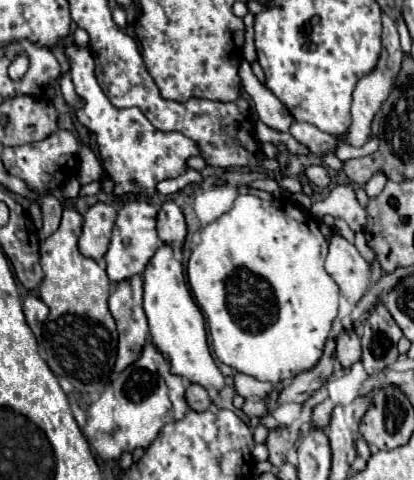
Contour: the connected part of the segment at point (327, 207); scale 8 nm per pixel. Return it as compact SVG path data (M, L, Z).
M351 184L335 186L325 200L315 202L311 206L311 214L315 218L323 218L325 214L343 218L355 232L363 230L363 224L365 224L365 208L357 202L355 188Z

